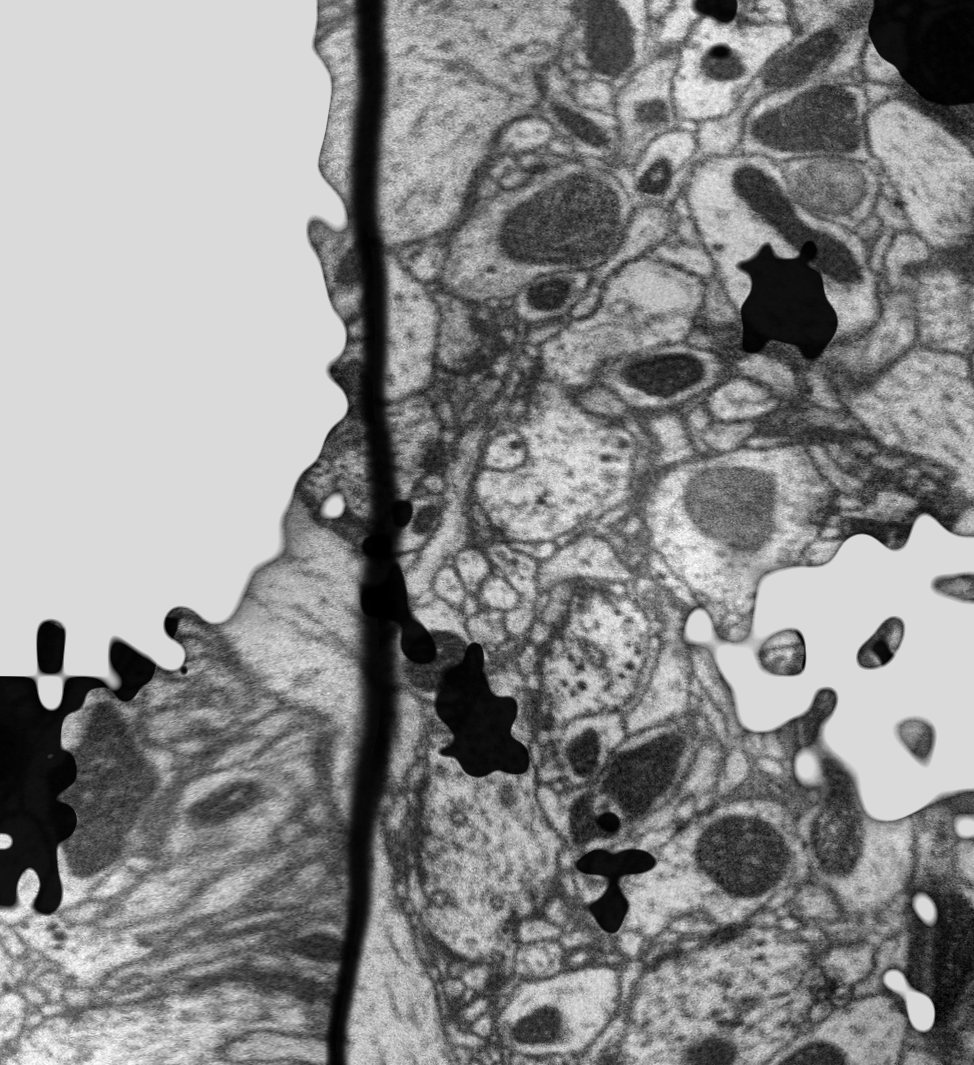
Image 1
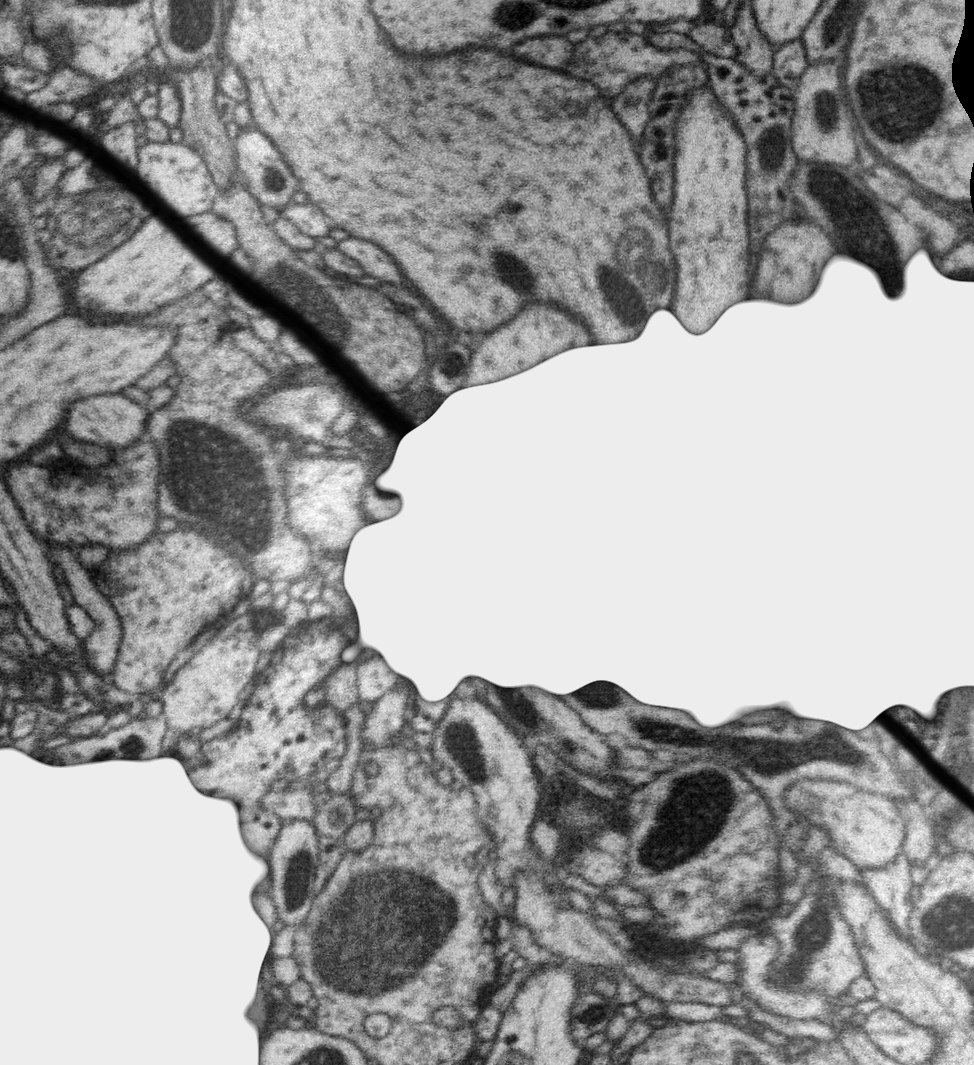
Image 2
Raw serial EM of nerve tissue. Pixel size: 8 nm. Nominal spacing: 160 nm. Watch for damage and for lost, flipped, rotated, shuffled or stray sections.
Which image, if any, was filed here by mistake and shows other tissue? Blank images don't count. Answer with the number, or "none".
none

